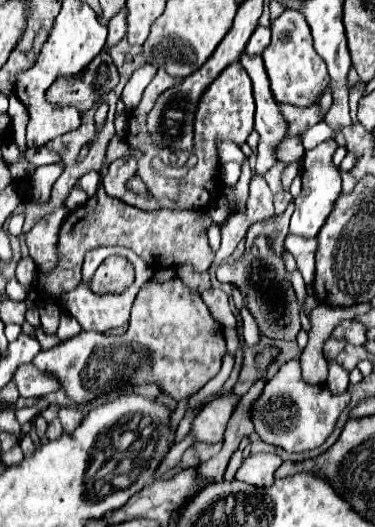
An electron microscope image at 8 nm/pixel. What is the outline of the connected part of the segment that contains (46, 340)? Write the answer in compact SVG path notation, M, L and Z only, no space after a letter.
M37 327L37 341L41 343L41 347L43 349L51 349L51 347L55 347L55 345L59 345L61 343L61 339L57 337L57 333L53 333L53 335L47 335L41 327Z

